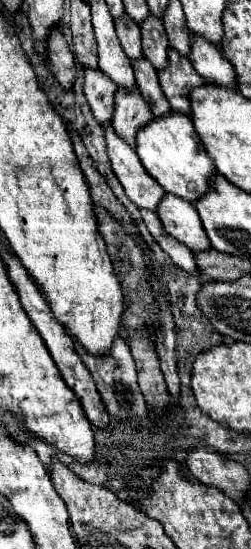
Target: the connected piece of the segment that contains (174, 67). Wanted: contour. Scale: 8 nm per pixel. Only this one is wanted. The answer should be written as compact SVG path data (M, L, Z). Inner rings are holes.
M169 50L169 66L167 70L159 72L159 82L171 104L171 110L181 114L191 114L189 92L193 88L207 84L195 72L195 68L191 66L191 60L183 58L181 54L175 54L175 50Z

